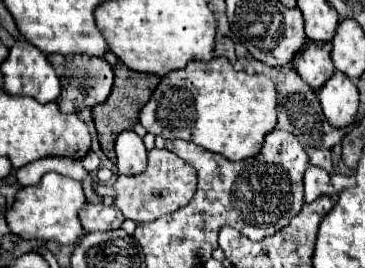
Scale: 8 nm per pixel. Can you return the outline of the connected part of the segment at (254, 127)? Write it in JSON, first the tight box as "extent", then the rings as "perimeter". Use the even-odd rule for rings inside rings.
{"extent":[139,57,275,161],"perimeter":[[[213,57],[211,61],[193,61],[185,69],[165,75],[149,103],[141,109],[139,123],[147,129],[147,133],[161,135],[165,139],[191,141],[203,149],[223,155],[229,161],[243,161],[255,157],[261,151],[265,135],[275,129],[275,101],[275,83],[269,77],[247,75],[245,71],[237,71],[225,57]]]}

